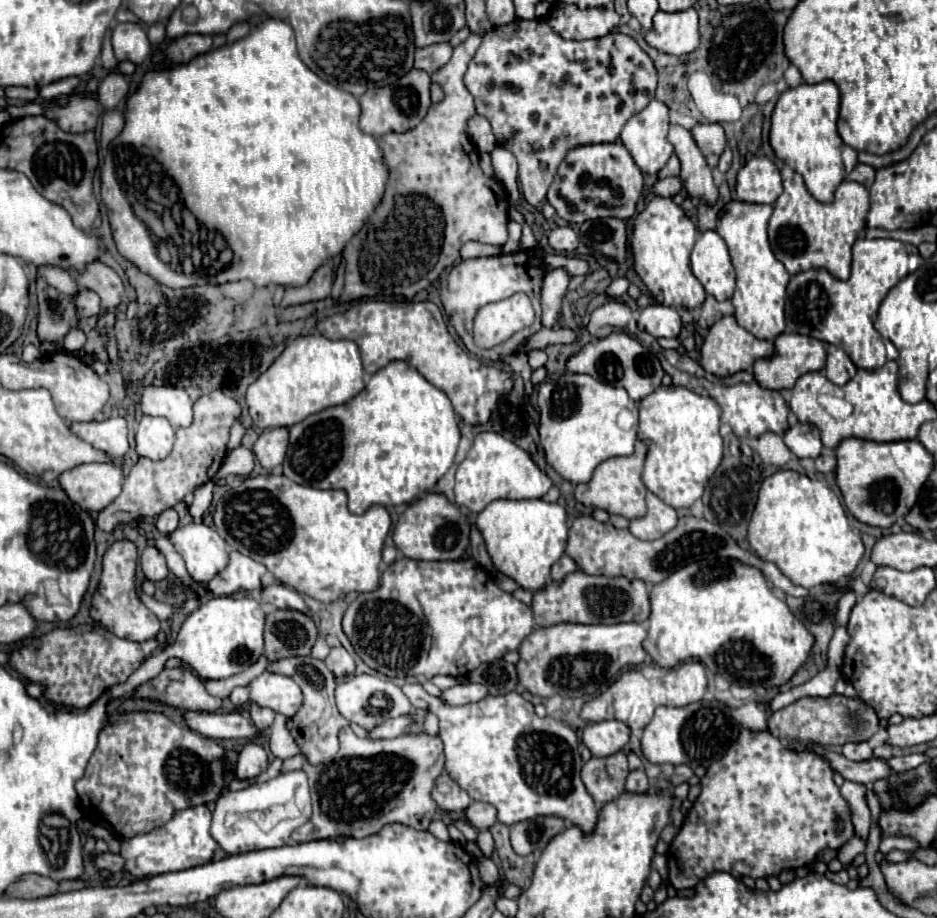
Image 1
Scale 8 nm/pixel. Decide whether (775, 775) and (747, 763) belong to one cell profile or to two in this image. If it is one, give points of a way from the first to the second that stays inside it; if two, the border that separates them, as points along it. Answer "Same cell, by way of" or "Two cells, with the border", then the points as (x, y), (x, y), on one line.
Same cell, by way of (762, 764)

